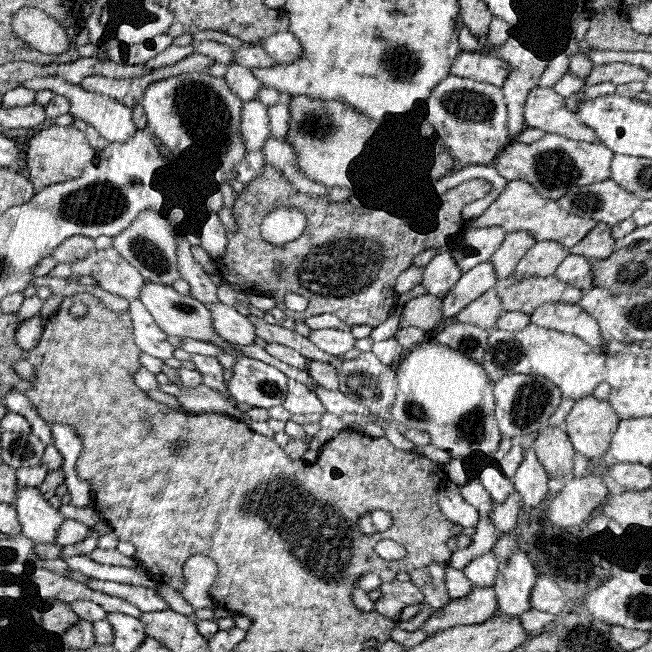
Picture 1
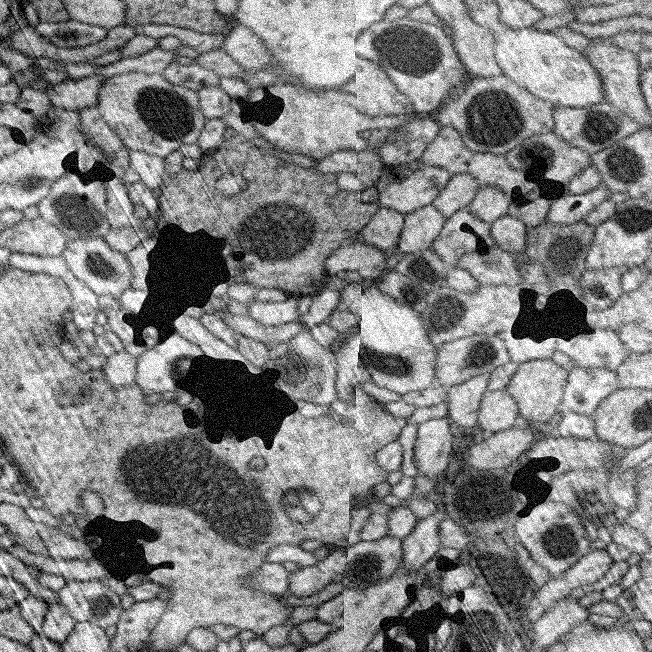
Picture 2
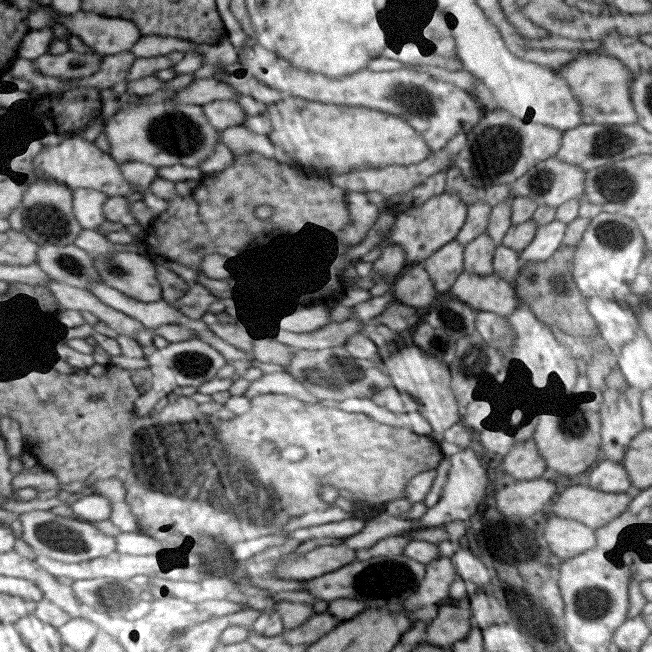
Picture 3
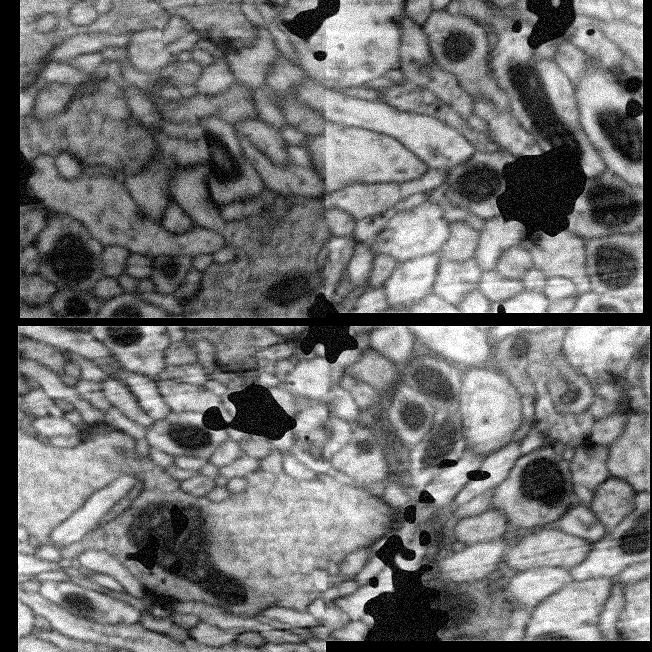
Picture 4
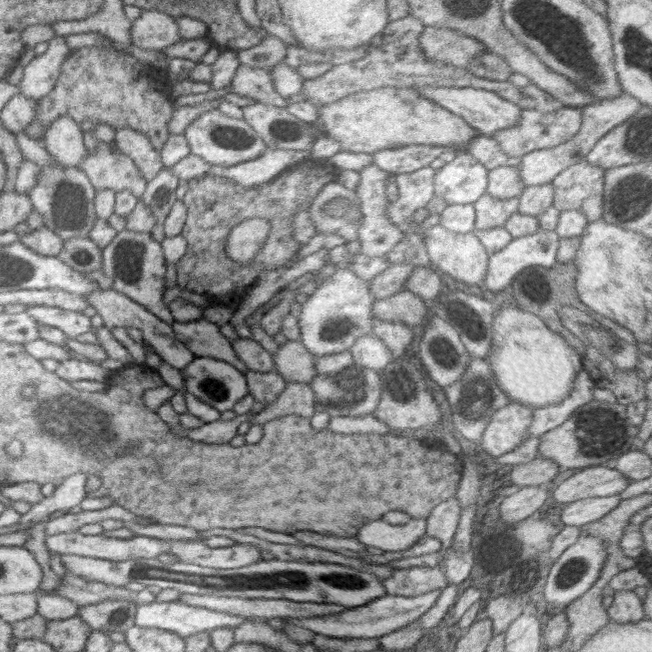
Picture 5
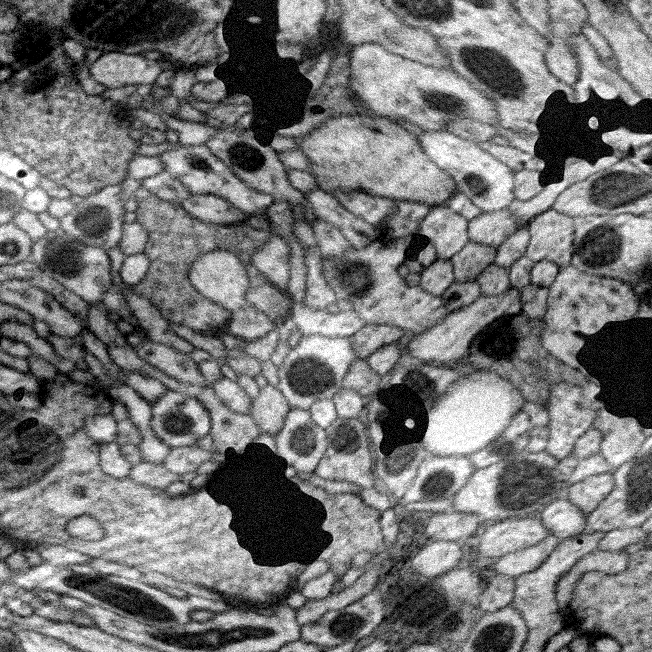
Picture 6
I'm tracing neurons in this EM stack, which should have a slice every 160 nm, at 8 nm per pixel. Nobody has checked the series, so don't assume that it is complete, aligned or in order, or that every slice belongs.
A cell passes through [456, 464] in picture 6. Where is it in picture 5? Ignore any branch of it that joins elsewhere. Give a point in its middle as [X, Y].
[510, 428]

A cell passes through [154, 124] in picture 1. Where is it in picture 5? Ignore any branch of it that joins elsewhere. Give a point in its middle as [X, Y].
[227, 142]

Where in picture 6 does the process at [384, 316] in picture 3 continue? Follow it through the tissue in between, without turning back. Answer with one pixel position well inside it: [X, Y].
[359, 375]

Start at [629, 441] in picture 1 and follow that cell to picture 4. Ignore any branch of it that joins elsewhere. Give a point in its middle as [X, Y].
[590, 468]

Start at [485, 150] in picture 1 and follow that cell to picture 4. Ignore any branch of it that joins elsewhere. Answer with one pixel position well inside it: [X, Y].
[445, 149]

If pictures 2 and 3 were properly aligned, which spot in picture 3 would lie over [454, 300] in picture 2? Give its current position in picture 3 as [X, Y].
[479, 336]

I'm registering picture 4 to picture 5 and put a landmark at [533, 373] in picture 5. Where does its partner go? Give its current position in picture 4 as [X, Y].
[488, 436]

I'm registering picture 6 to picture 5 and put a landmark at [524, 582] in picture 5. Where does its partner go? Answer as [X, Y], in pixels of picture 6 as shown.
[451, 635]

